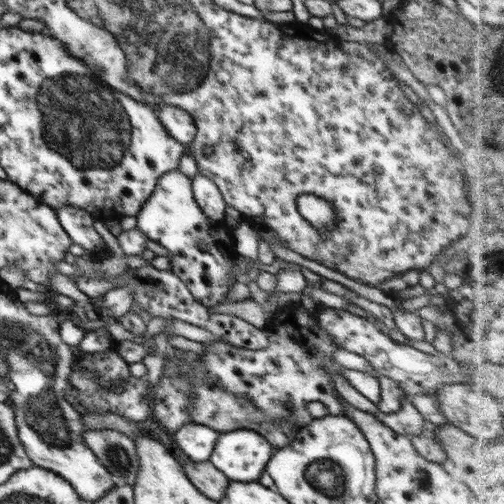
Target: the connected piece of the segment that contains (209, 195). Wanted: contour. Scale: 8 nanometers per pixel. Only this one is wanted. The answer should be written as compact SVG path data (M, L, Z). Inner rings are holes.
M198 173L192 181L192 194L194 202L200 208L200 212L204 212L204 216L208 220L222 222L226 214L226 202L217 189L216 183L210 178Z

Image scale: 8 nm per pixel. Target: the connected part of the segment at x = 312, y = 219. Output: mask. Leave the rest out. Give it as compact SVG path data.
M304 194L298 196L296 204L300 216L308 224L312 224L314 230L324 234L326 230L336 228L336 213L334 213L334 207L330 205L330 201L326 201L326 198L322 199L320 196Z

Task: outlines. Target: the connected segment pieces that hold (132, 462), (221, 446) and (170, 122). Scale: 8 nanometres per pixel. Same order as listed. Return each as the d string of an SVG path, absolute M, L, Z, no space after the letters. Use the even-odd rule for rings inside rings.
M88 429L83 438L110 472L115 486L134 486L140 465L133 439L114 429Z
M238 429L219 433L210 462L230 480L256 482L272 458L273 446L253 430Z
M166 105L160 110L160 120L170 136L187 146L195 139L196 125L190 113L179 106Z

